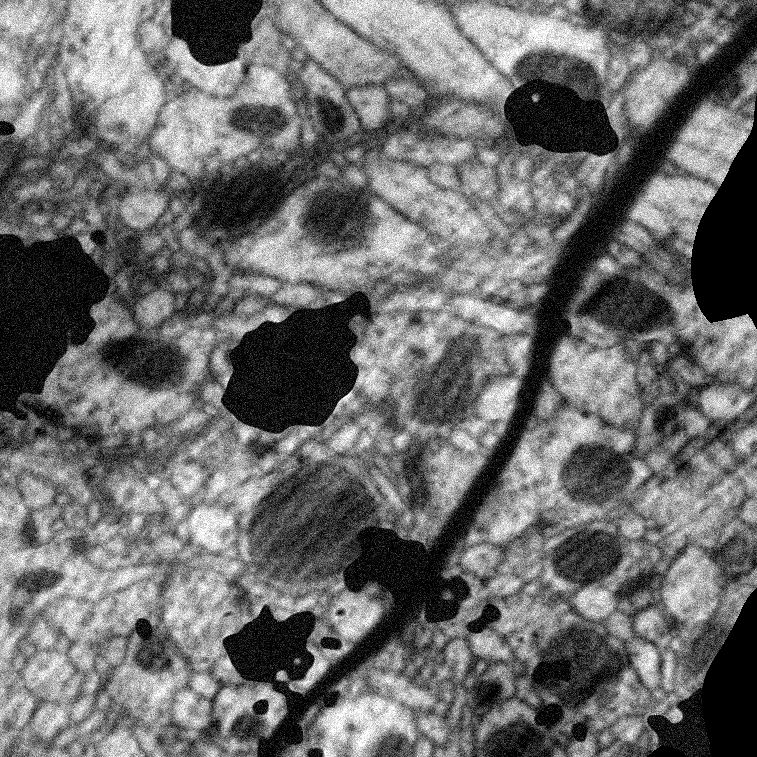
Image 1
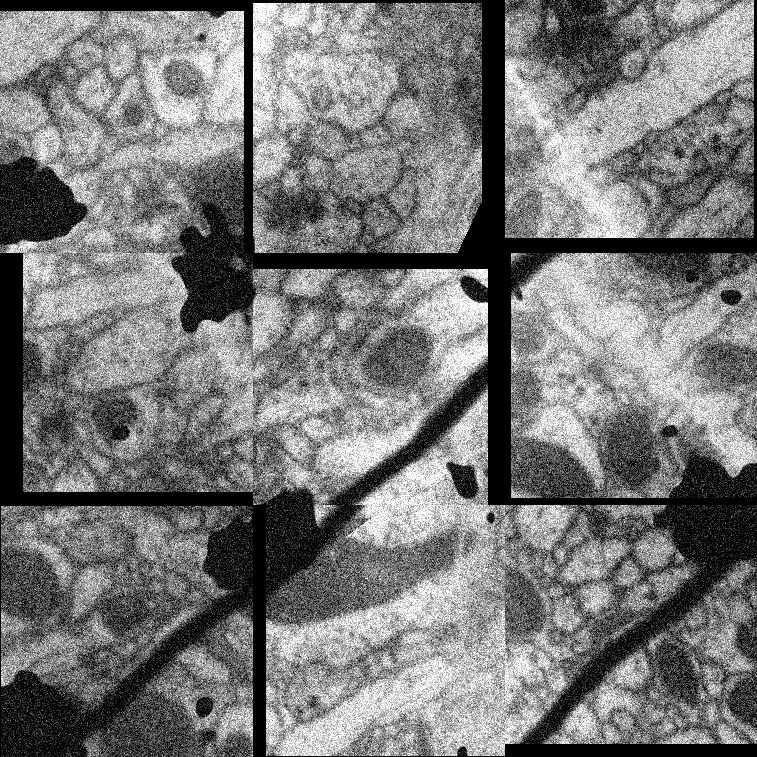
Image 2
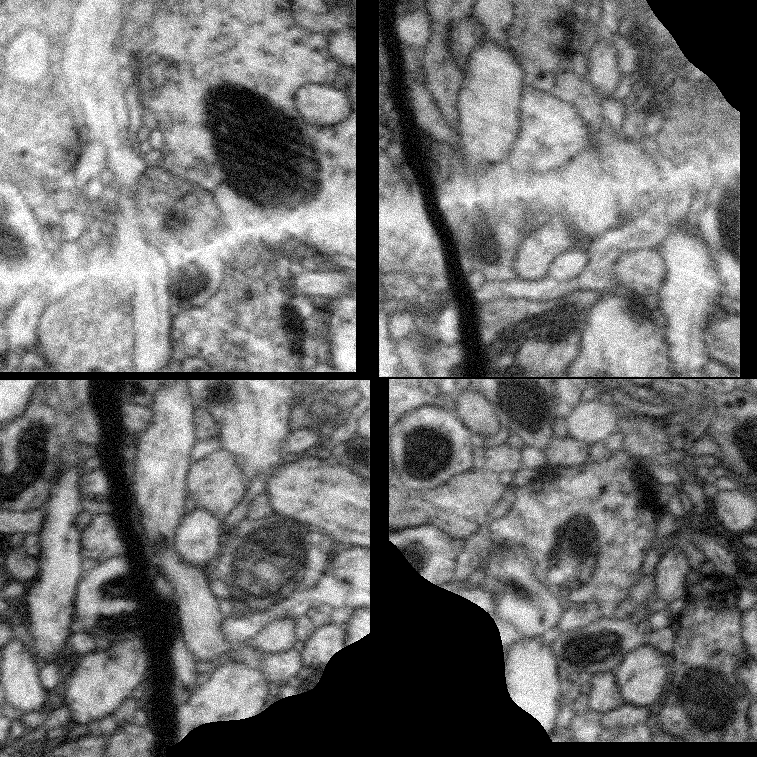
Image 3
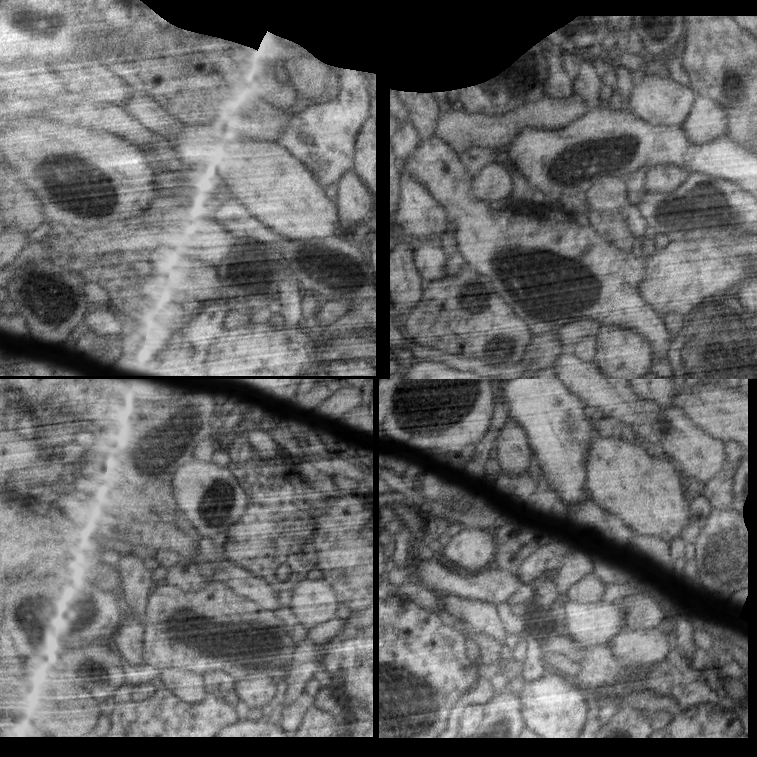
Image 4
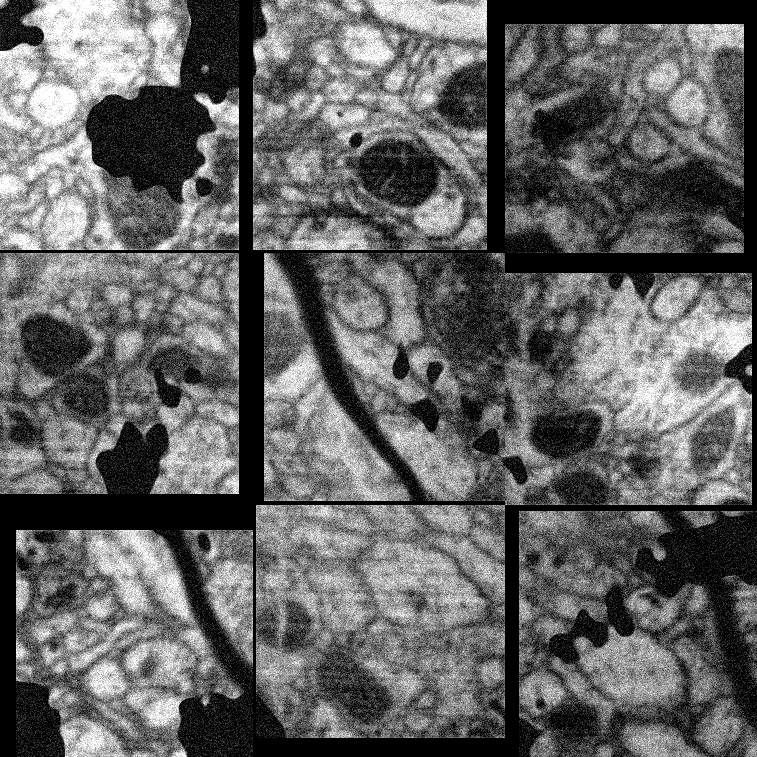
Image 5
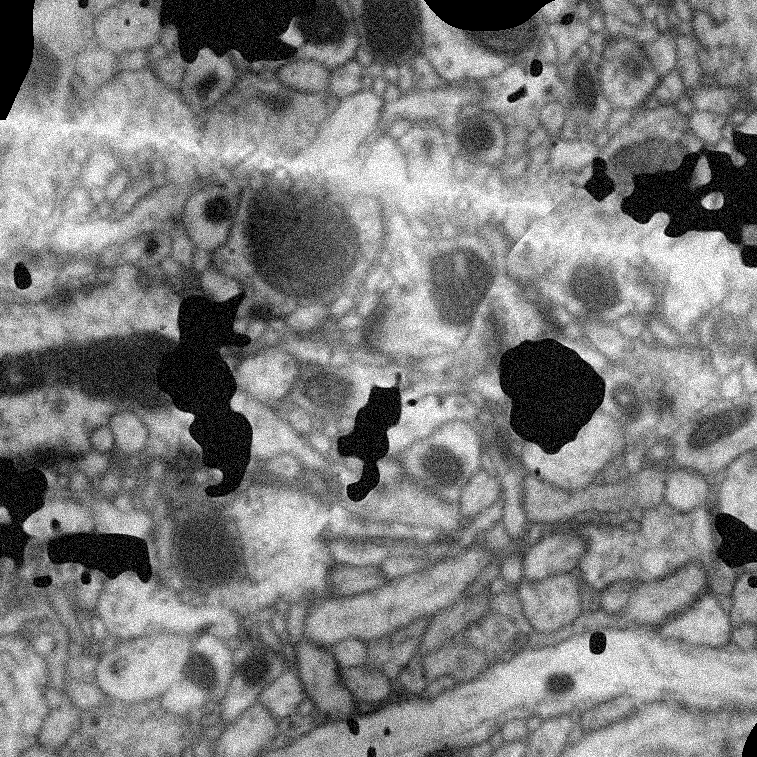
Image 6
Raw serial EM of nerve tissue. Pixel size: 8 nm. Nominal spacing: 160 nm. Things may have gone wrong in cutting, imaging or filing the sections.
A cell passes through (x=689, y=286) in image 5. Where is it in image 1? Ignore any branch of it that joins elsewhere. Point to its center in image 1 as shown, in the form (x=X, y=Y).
(x=159, y=306)

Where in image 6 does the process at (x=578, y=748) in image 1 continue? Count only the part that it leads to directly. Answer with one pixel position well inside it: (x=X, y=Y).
(x=671, y=86)

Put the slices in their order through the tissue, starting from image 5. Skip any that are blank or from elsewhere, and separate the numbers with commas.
5, 4, 3, 2, 6, 1

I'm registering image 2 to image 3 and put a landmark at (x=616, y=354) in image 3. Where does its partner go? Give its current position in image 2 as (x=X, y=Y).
(x=712, y=147)

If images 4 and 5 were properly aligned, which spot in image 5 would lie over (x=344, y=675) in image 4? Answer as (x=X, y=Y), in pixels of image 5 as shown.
(x=91, y=173)

